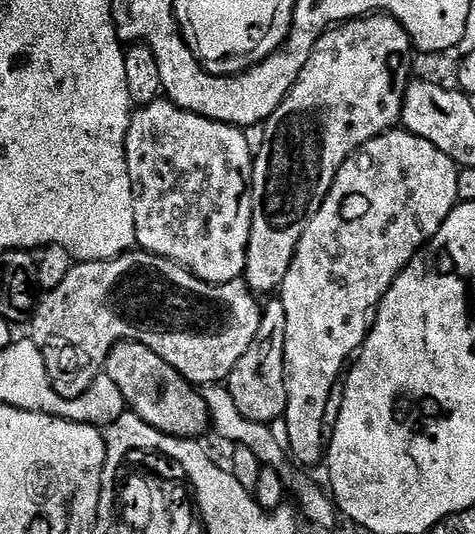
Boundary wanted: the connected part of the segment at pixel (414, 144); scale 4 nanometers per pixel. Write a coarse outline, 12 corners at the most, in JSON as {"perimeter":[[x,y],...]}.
{"perimeter":[[388,130],[344,163],[280,287],[284,442],[459,205],[458,163]]}

